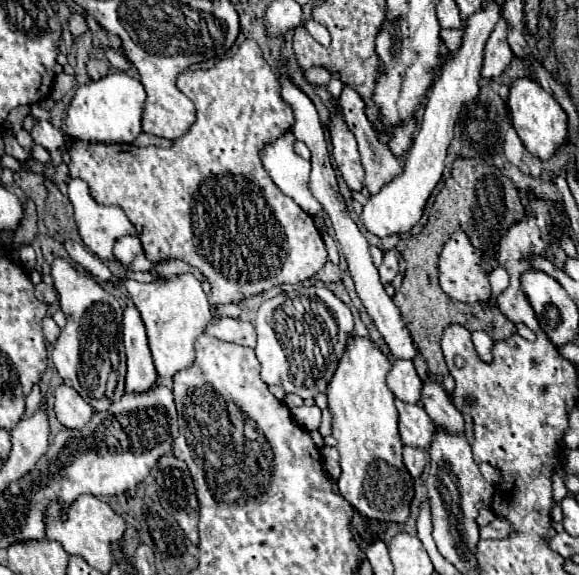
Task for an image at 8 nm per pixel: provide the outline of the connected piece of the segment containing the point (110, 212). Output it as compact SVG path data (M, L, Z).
M71 179L69 181L69 199L73 203L75 209L75 223L79 229L79 235L83 237L83 243L95 253L99 255L103 261L115 261L113 255L113 245L117 239L125 237L125 235L135 235L135 227L131 225L131 221L127 219L127 215L123 213L123 209L119 207L105 207L99 205L91 193L89 193L89 185L83 179Z

